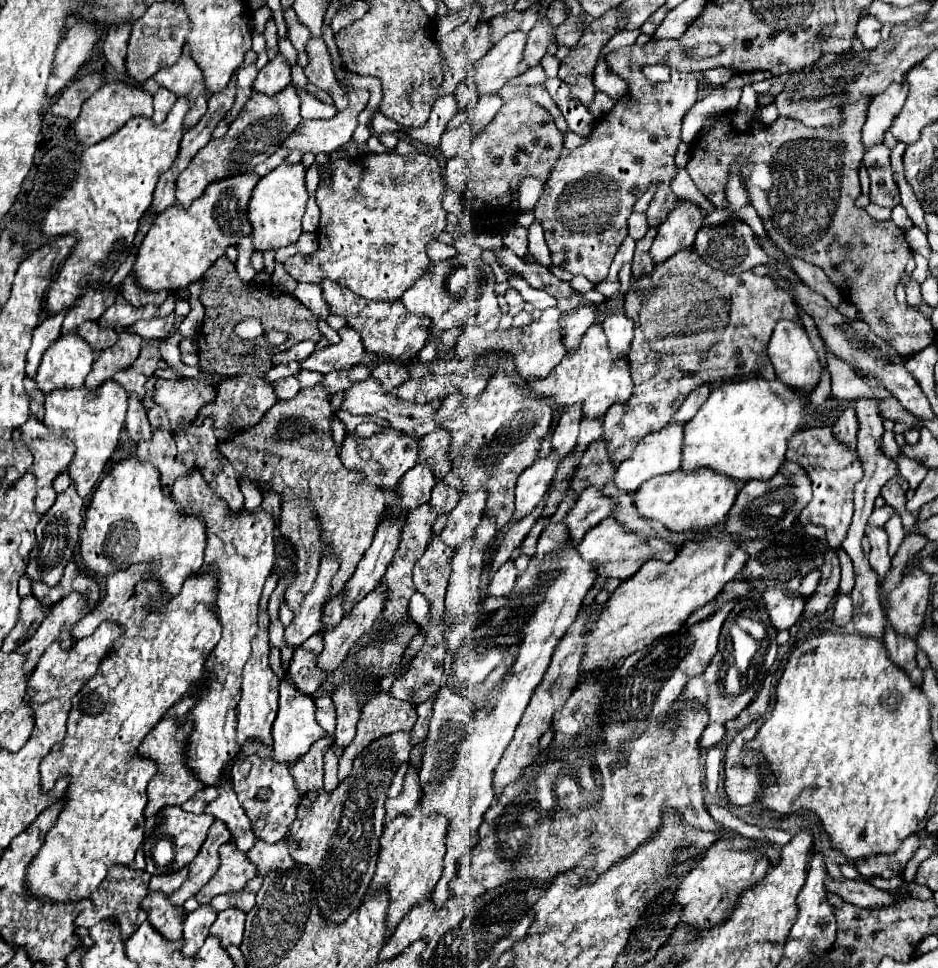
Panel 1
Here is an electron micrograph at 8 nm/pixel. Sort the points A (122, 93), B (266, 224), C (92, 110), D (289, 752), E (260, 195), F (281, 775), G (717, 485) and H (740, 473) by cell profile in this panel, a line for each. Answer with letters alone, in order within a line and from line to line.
A C
B E
D
F
G
H

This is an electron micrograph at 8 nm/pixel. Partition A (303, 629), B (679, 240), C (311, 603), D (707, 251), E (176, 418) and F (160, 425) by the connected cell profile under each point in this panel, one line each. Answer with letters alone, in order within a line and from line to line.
A C
B
D
E
F

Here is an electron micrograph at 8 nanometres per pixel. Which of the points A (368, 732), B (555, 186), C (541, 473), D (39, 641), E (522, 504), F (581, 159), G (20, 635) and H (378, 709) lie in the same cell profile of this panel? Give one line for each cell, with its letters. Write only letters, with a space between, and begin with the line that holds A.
A H
B F
C E
D
G

